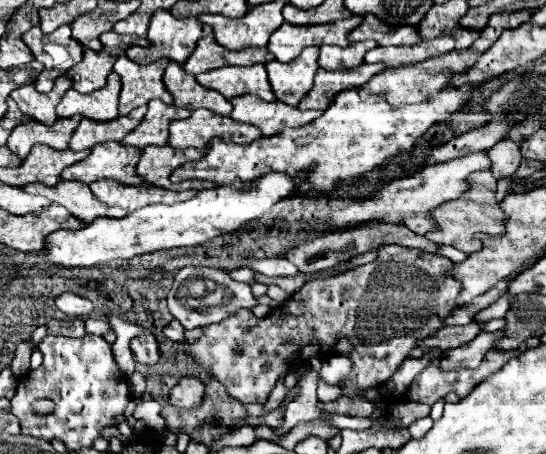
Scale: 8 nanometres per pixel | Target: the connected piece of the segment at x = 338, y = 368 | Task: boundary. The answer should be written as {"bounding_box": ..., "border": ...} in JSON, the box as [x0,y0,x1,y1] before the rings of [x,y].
{"bounding_box":[320,355,352,385],"border":[[[332,355],[328,359],[322,361],[322,369],[320,369],[320,377],[328,383],[328,385],[342,385],[344,379],[348,379],[352,371],[352,361],[344,355]]]}

